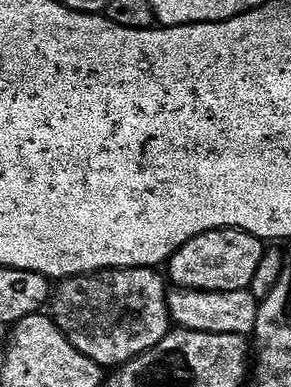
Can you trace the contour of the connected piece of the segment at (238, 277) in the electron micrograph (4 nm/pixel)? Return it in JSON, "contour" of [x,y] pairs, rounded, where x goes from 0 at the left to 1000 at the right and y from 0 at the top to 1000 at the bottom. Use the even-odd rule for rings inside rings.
{"contour":[[[722,592],[708,602],[680,602],[680,612],[653,612],[653,623],[577,667],[570,711],[588,729],[595,721],[605,742],[643,742],[649,752],[863,744],[873,695],[887,695],[887,674],[900,674],[911,646],[897,618],[832,592]]]}

